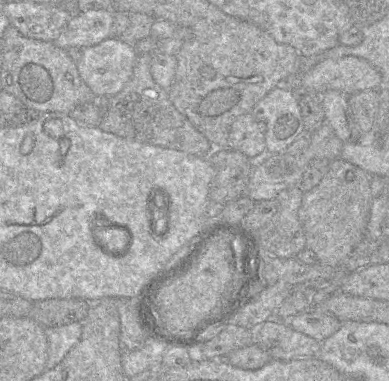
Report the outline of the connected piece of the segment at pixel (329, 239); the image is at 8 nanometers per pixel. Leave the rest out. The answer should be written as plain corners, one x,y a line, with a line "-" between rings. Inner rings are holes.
337,158
330,161
327,172
318,185
303,194
298,218
306,238
306,248
315,253
318,264
344,268
348,257
364,237
371,208
370,177
359,167

